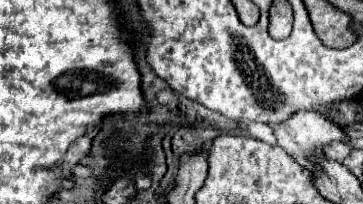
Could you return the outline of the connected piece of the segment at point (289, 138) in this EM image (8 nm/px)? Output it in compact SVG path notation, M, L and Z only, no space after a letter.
M298 110L288 120L272 126L276 142L280 148L284 148L300 166L310 168L312 162L312 150L322 148L330 142L344 140L344 132L328 122L318 112L306 112Z

